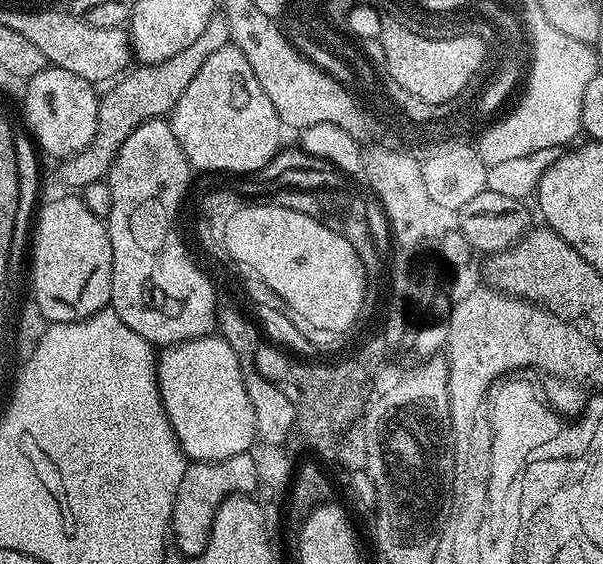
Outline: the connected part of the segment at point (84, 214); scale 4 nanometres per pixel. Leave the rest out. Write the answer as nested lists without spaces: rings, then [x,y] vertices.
[[[64,193],[61,199],[52,199],[48,204],[41,206],[34,215],[34,230],[30,235],[30,259],[32,255],[32,295],[31,298],[37,305],[38,310],[44,315],[49,324],[54,323],[73,323],[74,321],[82,321],[86,317],[90,317],[94,313],[105,310],[112,302],[112,250],[110,249],[110,237],[108,236],[108,225],[105,220],[99,219],[94,213],[90,213],[90,209],[84,204],[83,198],[74,196],[72,193]]]

